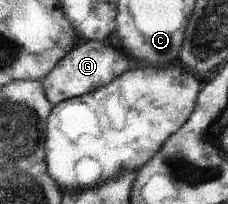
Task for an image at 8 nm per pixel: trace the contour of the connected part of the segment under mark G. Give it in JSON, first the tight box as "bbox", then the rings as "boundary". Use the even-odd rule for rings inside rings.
{"bbox":[41,40,131,106],"boundary":[[[97,40],[80,41],[73,50],[61,58],[61,61],[44,77],[41,83],[47,99],[54,106],[107,85],[129,70],[130,63],[131,61],[125,55],[125,49],[117,51],[111,45],[107,45],[107,41],[105,43]]]}

